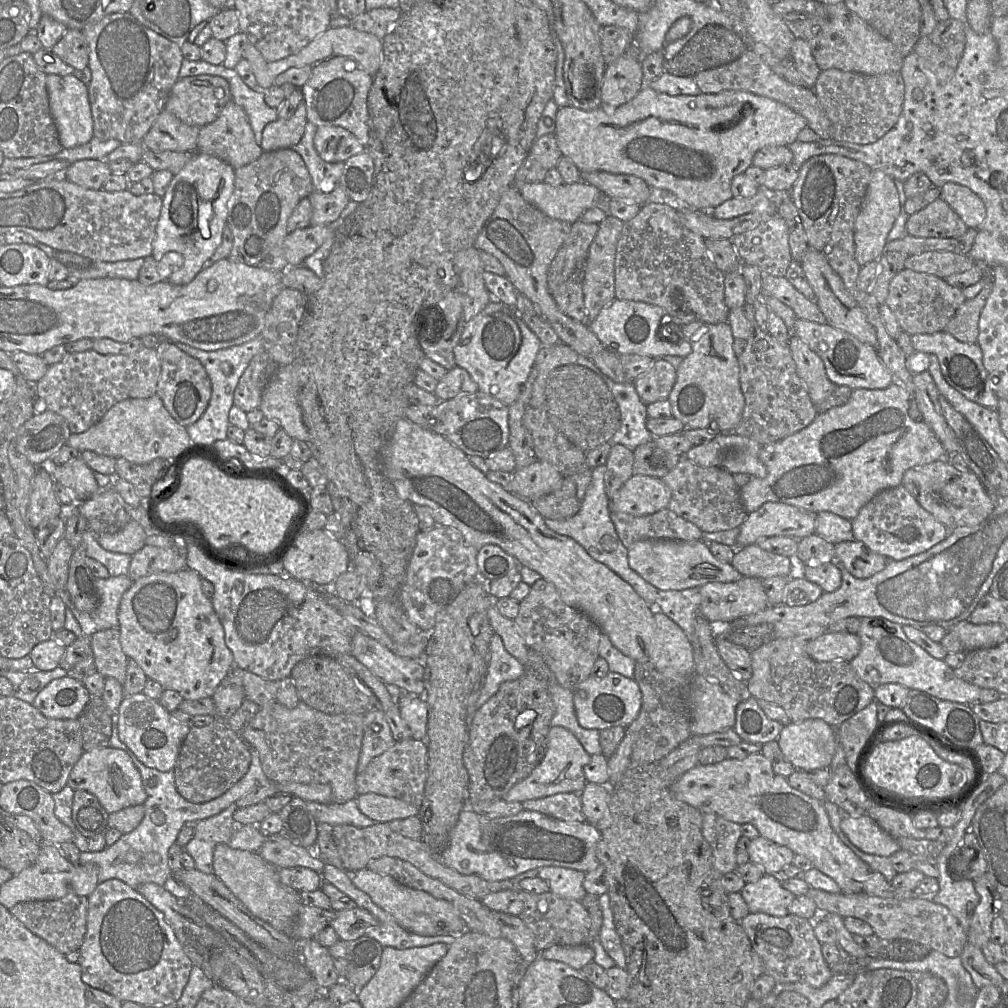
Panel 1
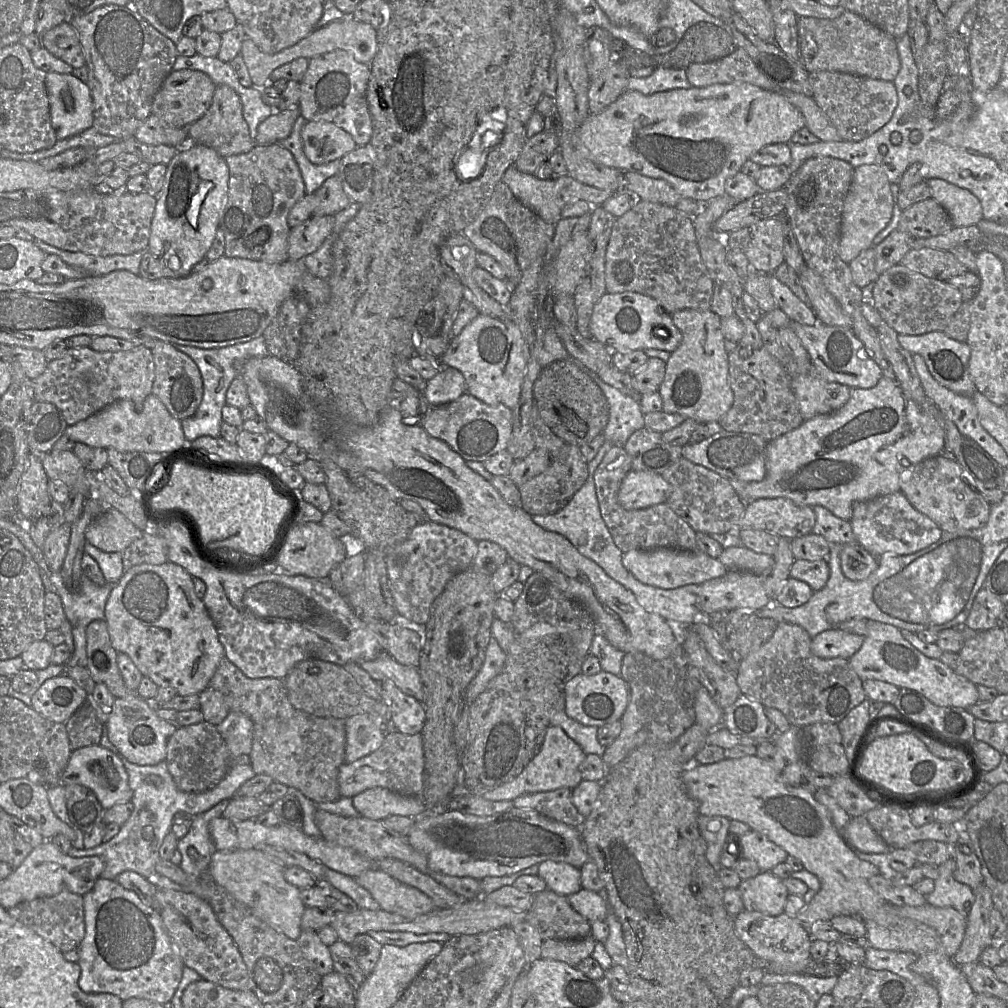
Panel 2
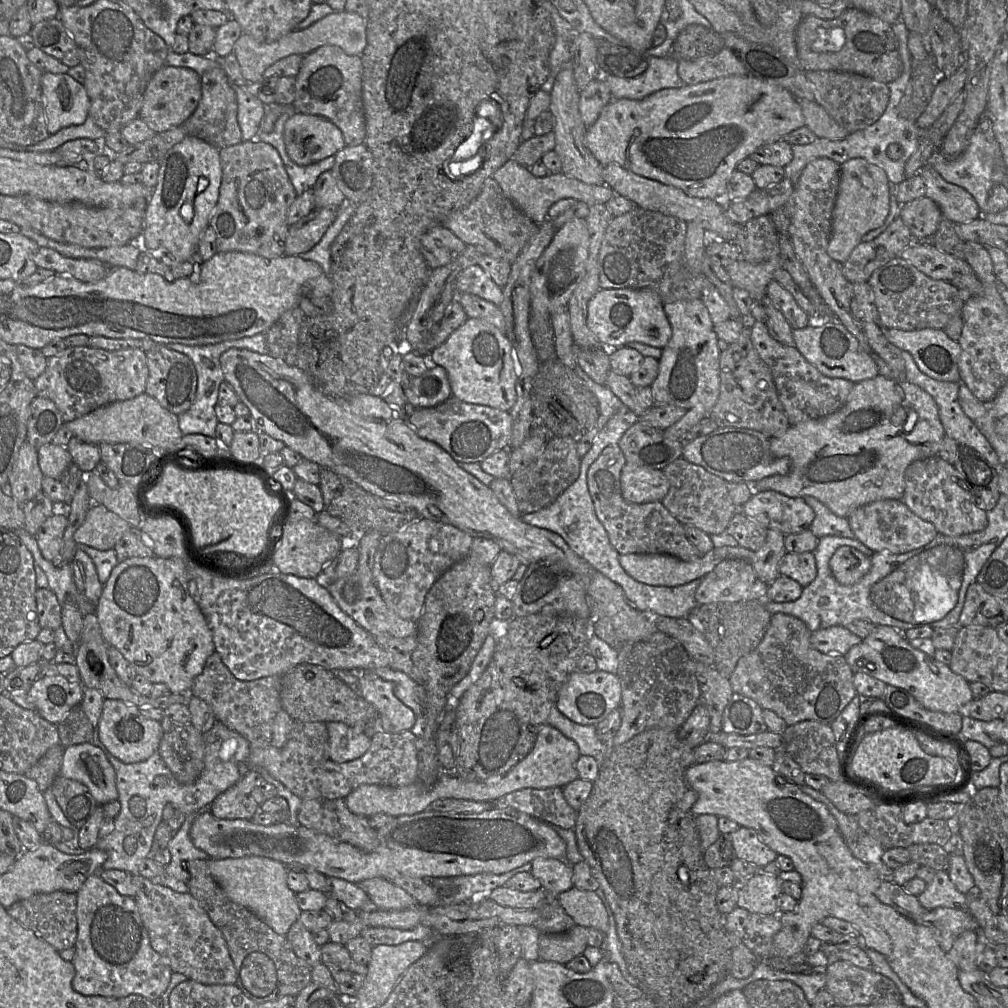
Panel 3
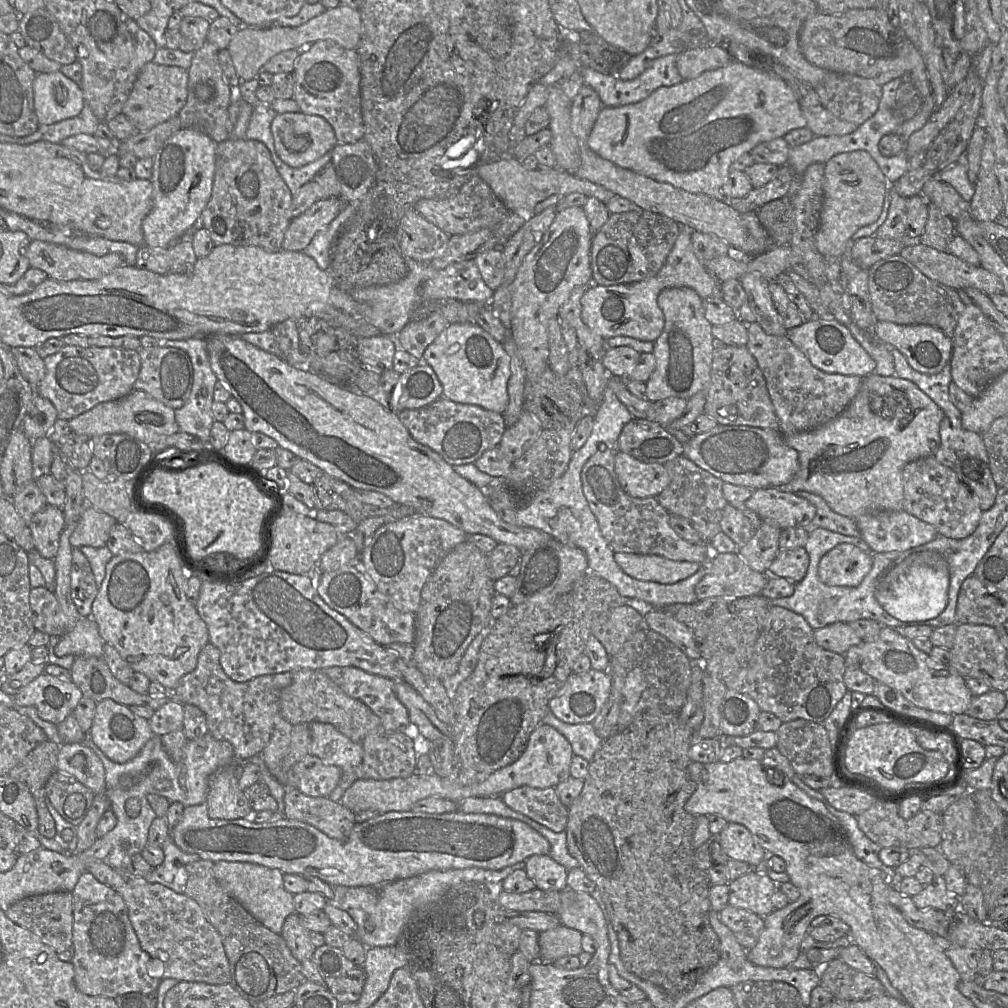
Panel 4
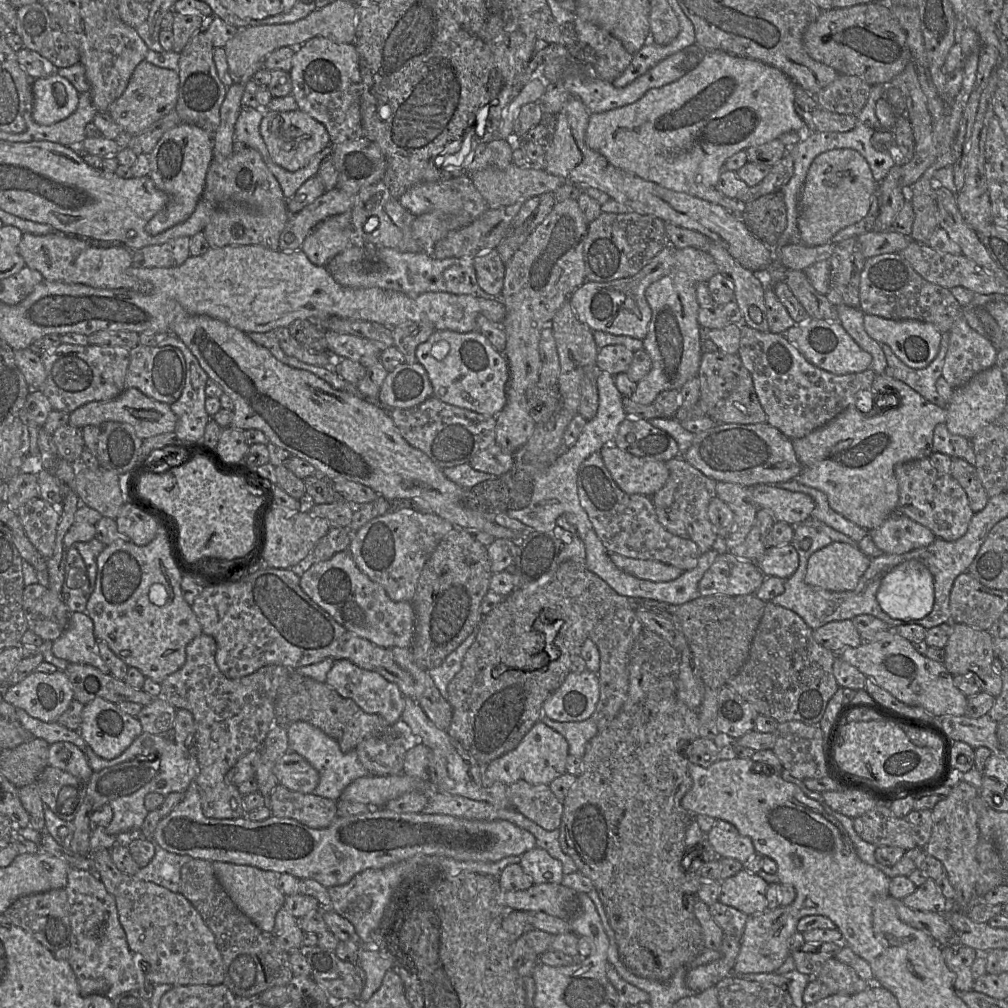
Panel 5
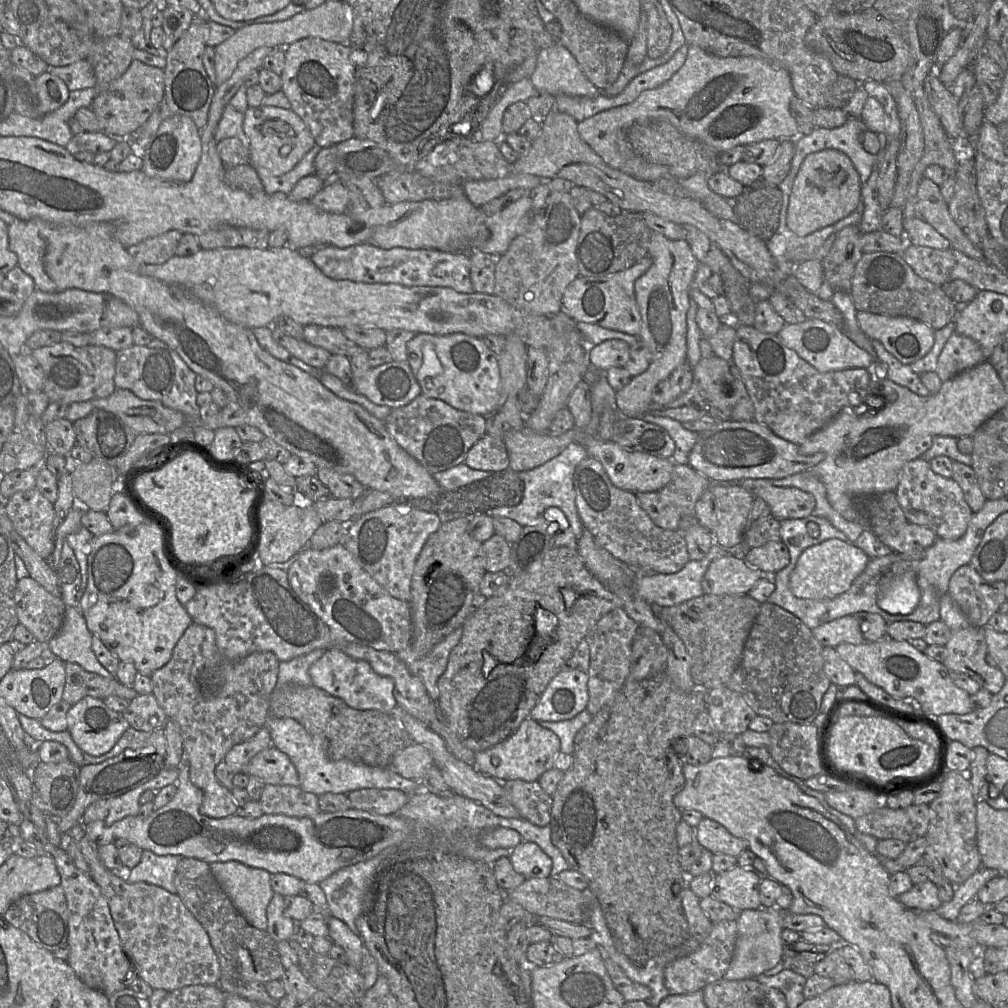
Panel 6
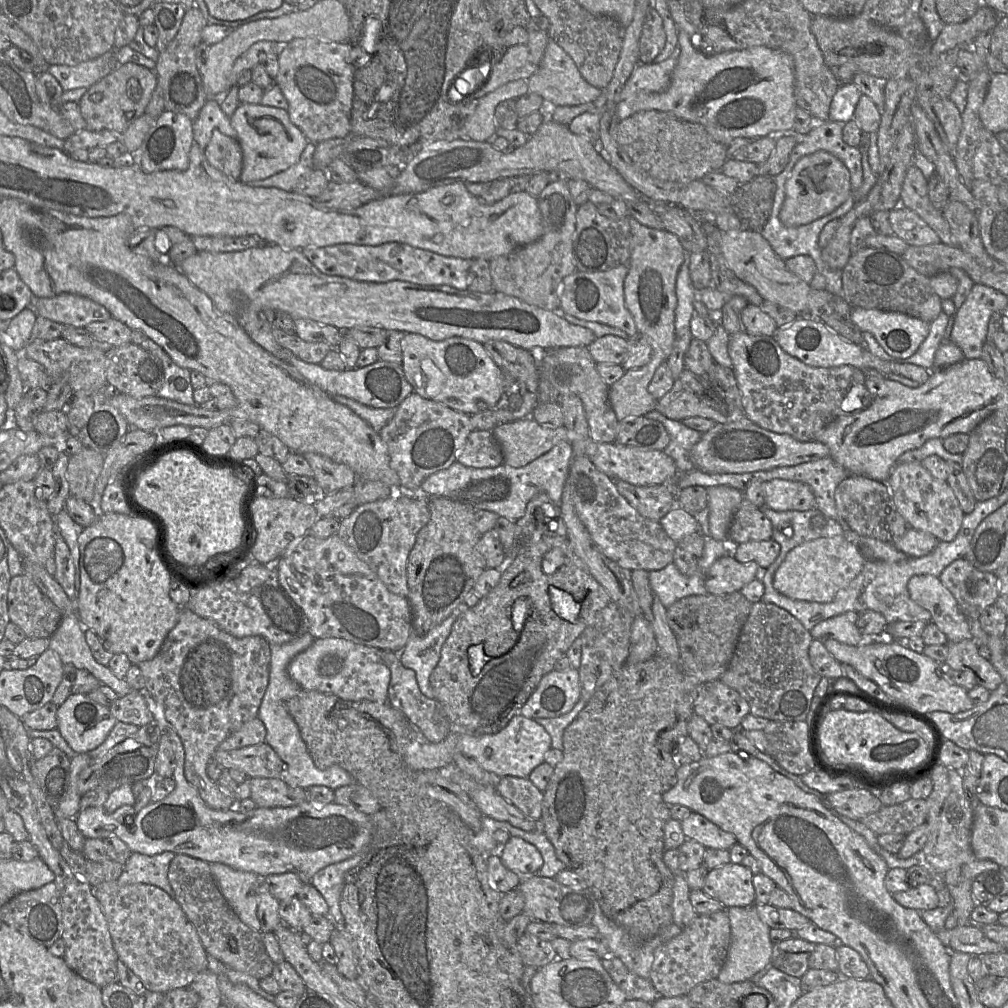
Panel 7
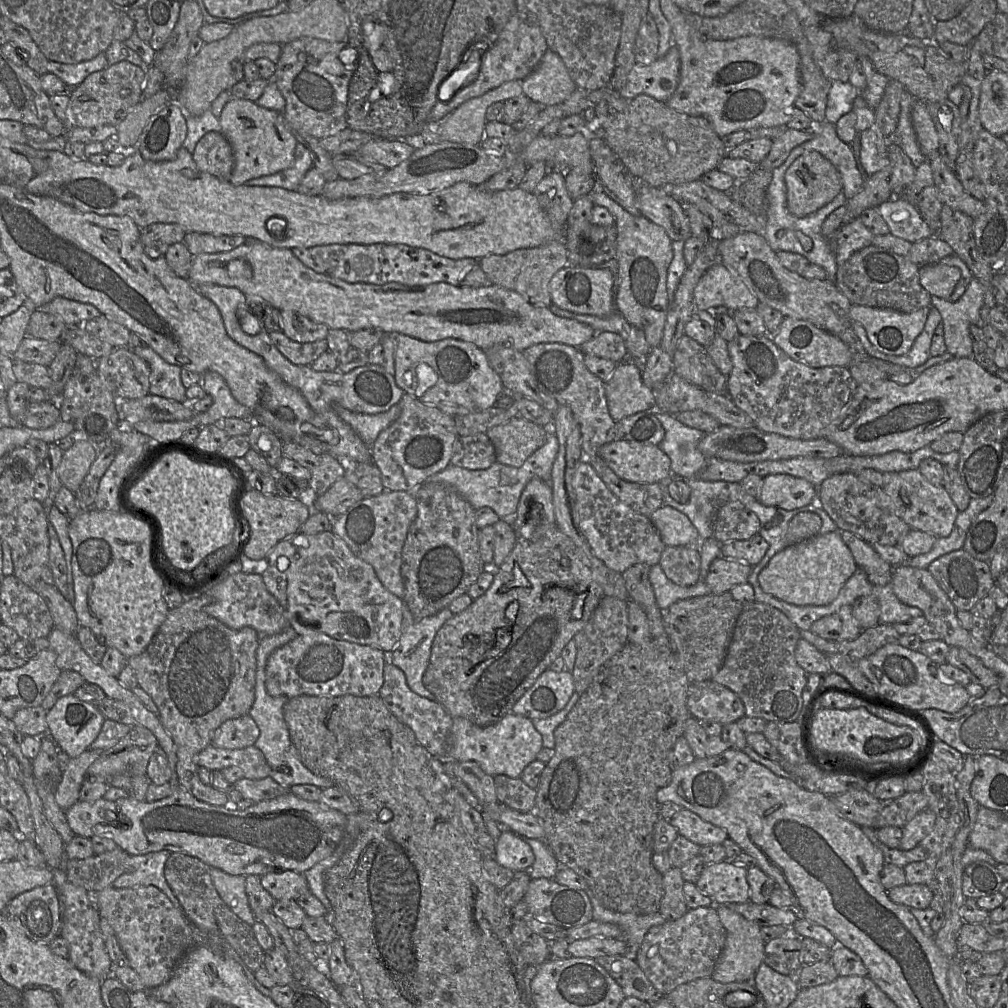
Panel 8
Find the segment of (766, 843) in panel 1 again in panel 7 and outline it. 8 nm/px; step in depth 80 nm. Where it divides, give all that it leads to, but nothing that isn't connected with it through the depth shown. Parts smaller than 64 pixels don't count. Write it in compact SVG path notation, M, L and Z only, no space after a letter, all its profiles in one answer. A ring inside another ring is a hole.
M696 812L682 820L681 827L687 839L696 841L706 848L729 850L738 843L733 834L722 830Z

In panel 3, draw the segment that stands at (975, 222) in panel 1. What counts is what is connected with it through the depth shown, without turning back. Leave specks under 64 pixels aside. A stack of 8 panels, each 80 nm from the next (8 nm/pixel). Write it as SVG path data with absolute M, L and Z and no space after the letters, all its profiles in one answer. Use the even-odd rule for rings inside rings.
M931 166L923 168L920 175L925 183L925 196L939 206L944 218L960 224L982 216L981 208L968 191L944 180Z

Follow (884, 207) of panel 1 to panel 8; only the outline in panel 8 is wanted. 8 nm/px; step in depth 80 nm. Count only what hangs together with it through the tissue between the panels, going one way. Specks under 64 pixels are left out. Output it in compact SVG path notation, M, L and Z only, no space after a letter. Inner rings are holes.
M816 151L804 153L785 172L787 207L796 217L806 217L831 202L842 192L842 182L838 170L822 154Z

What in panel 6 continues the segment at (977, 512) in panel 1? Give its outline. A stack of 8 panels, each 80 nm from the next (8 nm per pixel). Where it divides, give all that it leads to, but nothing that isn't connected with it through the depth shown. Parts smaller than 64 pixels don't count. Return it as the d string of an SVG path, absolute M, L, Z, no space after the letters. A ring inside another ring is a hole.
M919 458L905 463L898 475L895 494L908 522L927 527L938 538L944 540L958 540L965 534L973 512L965 502L963 491L952 478L945 478L936 474L931 469L929 461Z

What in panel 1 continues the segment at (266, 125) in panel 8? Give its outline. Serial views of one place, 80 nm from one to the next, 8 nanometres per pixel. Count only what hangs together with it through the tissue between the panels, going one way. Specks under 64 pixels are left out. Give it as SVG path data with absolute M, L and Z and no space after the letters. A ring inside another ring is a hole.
M337 126L317 127L314 147L325 162L344 163L350 157L367 150L352 133Z

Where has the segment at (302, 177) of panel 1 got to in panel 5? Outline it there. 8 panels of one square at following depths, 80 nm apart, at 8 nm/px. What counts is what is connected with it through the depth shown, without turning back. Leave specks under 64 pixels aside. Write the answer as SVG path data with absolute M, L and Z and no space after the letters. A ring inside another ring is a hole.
M244 147L225 159L213 159L202 198L213 206L213 214L202 230L210 248L259 245L279 250L279 238L290 217L288 199L259 151Z

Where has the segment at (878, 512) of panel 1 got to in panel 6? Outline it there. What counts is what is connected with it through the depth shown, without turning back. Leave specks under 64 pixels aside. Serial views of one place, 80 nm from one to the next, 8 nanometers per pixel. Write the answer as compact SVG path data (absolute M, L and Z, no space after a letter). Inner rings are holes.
M908 522L896 533L877 536L893 553L916 553L925 550L938 539L927 527Z

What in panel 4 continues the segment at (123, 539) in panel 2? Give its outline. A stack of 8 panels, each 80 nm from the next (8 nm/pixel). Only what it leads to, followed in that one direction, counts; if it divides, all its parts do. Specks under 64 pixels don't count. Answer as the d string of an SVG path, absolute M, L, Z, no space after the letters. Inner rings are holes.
M87 505L69 538L69 543L74 548L104 547L109 539L110 531L116 523L116 519L110 515Z

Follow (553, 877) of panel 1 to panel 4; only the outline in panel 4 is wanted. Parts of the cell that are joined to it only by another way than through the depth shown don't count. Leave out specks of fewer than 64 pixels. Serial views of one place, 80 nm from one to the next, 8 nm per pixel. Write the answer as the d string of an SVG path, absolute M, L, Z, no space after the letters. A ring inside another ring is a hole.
M532 855L525 861L525 872L541 890L567 889L568 870L547 855Z

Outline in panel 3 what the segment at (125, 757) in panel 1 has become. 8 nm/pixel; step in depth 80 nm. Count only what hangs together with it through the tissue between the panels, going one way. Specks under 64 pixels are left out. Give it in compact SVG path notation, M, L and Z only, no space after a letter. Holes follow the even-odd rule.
M91 743L64 748L60 775L86 785L99 805L118 799L115 770L104 751Z

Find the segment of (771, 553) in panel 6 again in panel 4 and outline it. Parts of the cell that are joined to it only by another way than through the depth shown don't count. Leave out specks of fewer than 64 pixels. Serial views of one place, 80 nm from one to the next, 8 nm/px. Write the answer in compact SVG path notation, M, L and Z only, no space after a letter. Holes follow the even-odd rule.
M804 548L780 550L768 568L769 576L781 577L798 583L809 567L809 555Z

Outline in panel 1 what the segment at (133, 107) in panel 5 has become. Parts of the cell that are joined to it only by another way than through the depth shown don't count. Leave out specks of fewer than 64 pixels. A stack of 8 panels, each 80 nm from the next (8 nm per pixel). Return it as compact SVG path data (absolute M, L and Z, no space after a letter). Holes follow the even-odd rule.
M211 75L189 76L179 78L174 84L164 110L174 114L187 125L202 127L213 122L222 108L232 100L230 86L226 79Z

